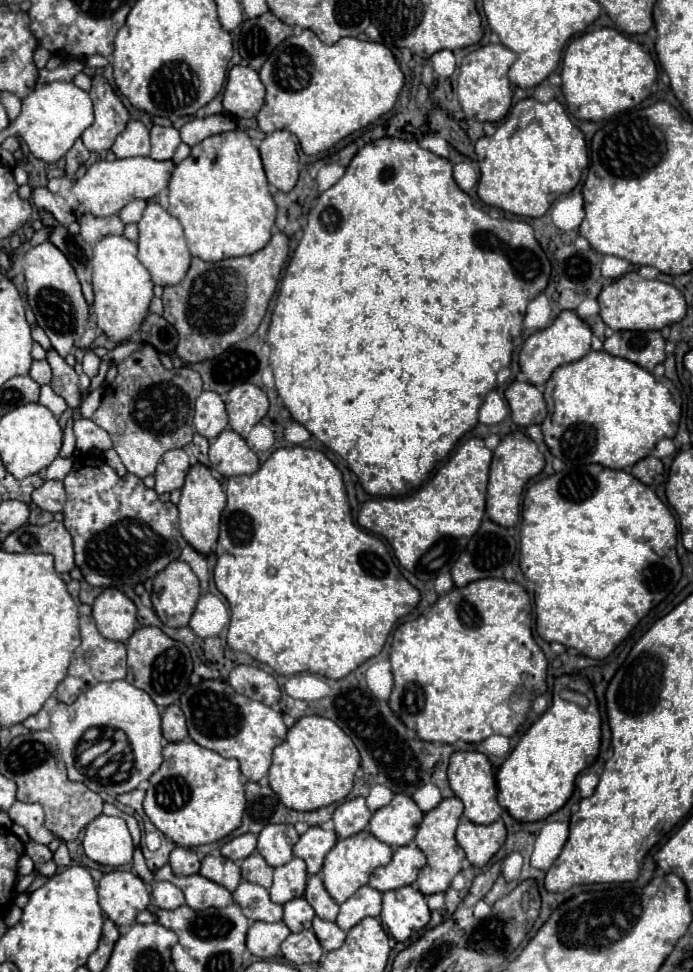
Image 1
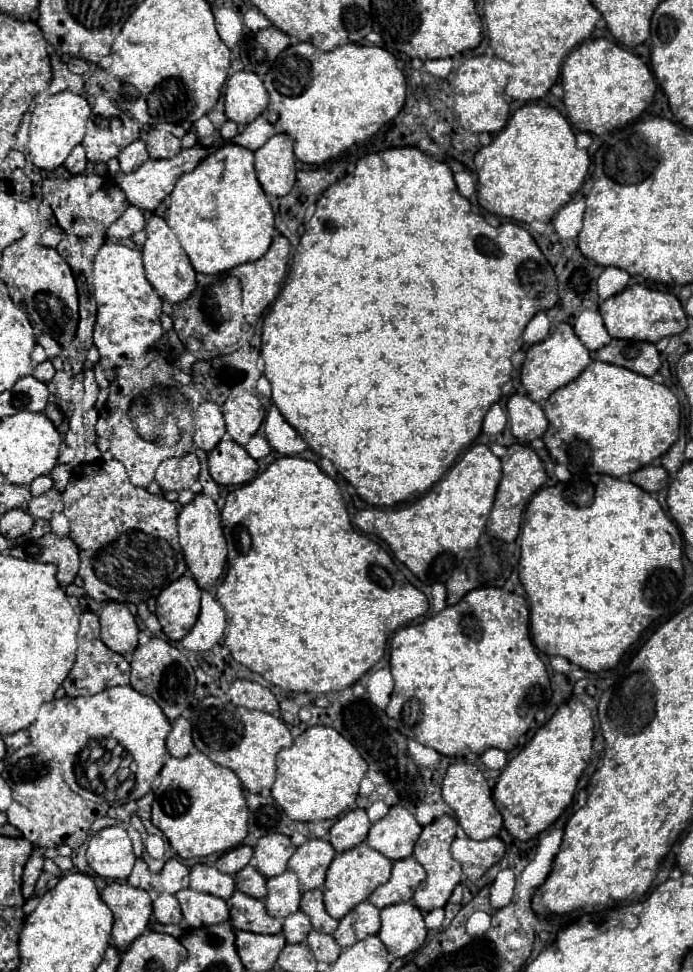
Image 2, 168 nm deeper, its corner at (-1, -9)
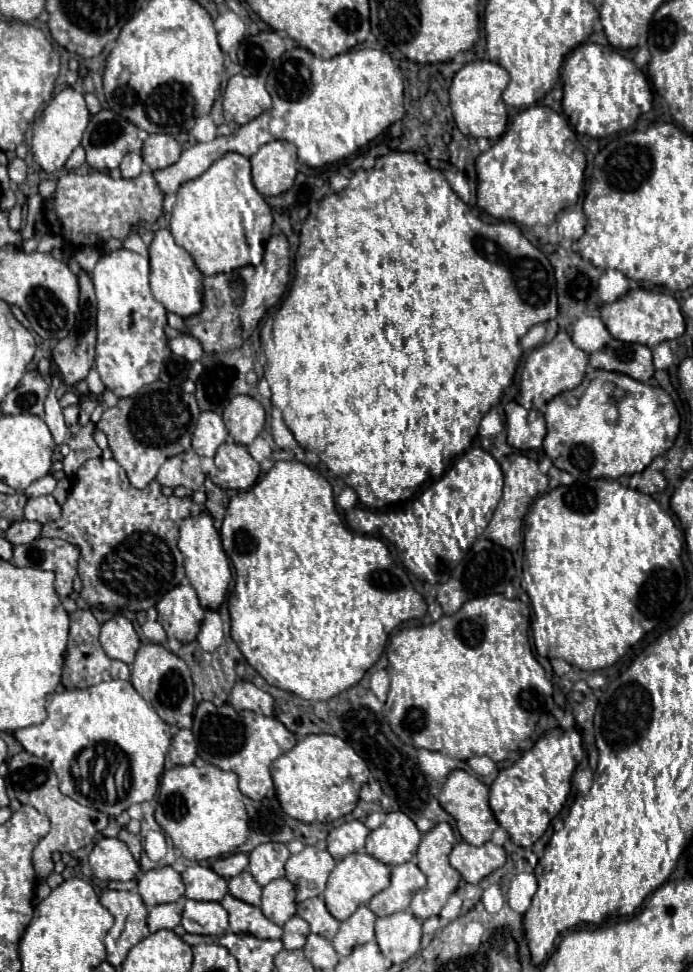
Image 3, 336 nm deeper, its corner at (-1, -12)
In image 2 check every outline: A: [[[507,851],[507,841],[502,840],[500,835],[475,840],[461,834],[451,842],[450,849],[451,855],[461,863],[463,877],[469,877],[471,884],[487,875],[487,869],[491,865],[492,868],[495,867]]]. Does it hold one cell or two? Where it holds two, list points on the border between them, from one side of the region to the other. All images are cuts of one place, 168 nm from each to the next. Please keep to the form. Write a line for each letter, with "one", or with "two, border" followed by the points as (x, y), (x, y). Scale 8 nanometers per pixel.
A: one

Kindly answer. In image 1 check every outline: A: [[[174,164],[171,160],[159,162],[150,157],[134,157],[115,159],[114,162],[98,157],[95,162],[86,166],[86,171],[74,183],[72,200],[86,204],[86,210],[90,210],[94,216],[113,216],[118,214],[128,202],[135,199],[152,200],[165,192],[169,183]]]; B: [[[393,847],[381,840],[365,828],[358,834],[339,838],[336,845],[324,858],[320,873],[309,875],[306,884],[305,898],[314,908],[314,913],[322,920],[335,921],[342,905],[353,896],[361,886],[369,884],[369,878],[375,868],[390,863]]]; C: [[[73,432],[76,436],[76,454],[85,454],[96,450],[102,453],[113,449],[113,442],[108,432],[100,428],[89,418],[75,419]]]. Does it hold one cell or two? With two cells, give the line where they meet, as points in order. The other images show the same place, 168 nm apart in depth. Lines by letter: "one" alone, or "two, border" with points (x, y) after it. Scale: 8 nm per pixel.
A: one
B: two, border (319, 873), (318, 875), (327, 893), (339, 905)
C: one

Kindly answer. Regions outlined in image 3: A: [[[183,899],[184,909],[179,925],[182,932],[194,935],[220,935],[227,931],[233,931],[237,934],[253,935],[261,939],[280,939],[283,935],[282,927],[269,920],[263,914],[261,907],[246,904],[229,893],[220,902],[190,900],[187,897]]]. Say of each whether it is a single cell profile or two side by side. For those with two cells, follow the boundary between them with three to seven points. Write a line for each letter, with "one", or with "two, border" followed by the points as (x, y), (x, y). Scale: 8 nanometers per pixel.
A: two, border (220, 902), (220, 905), (227, 913), (230, 930)

